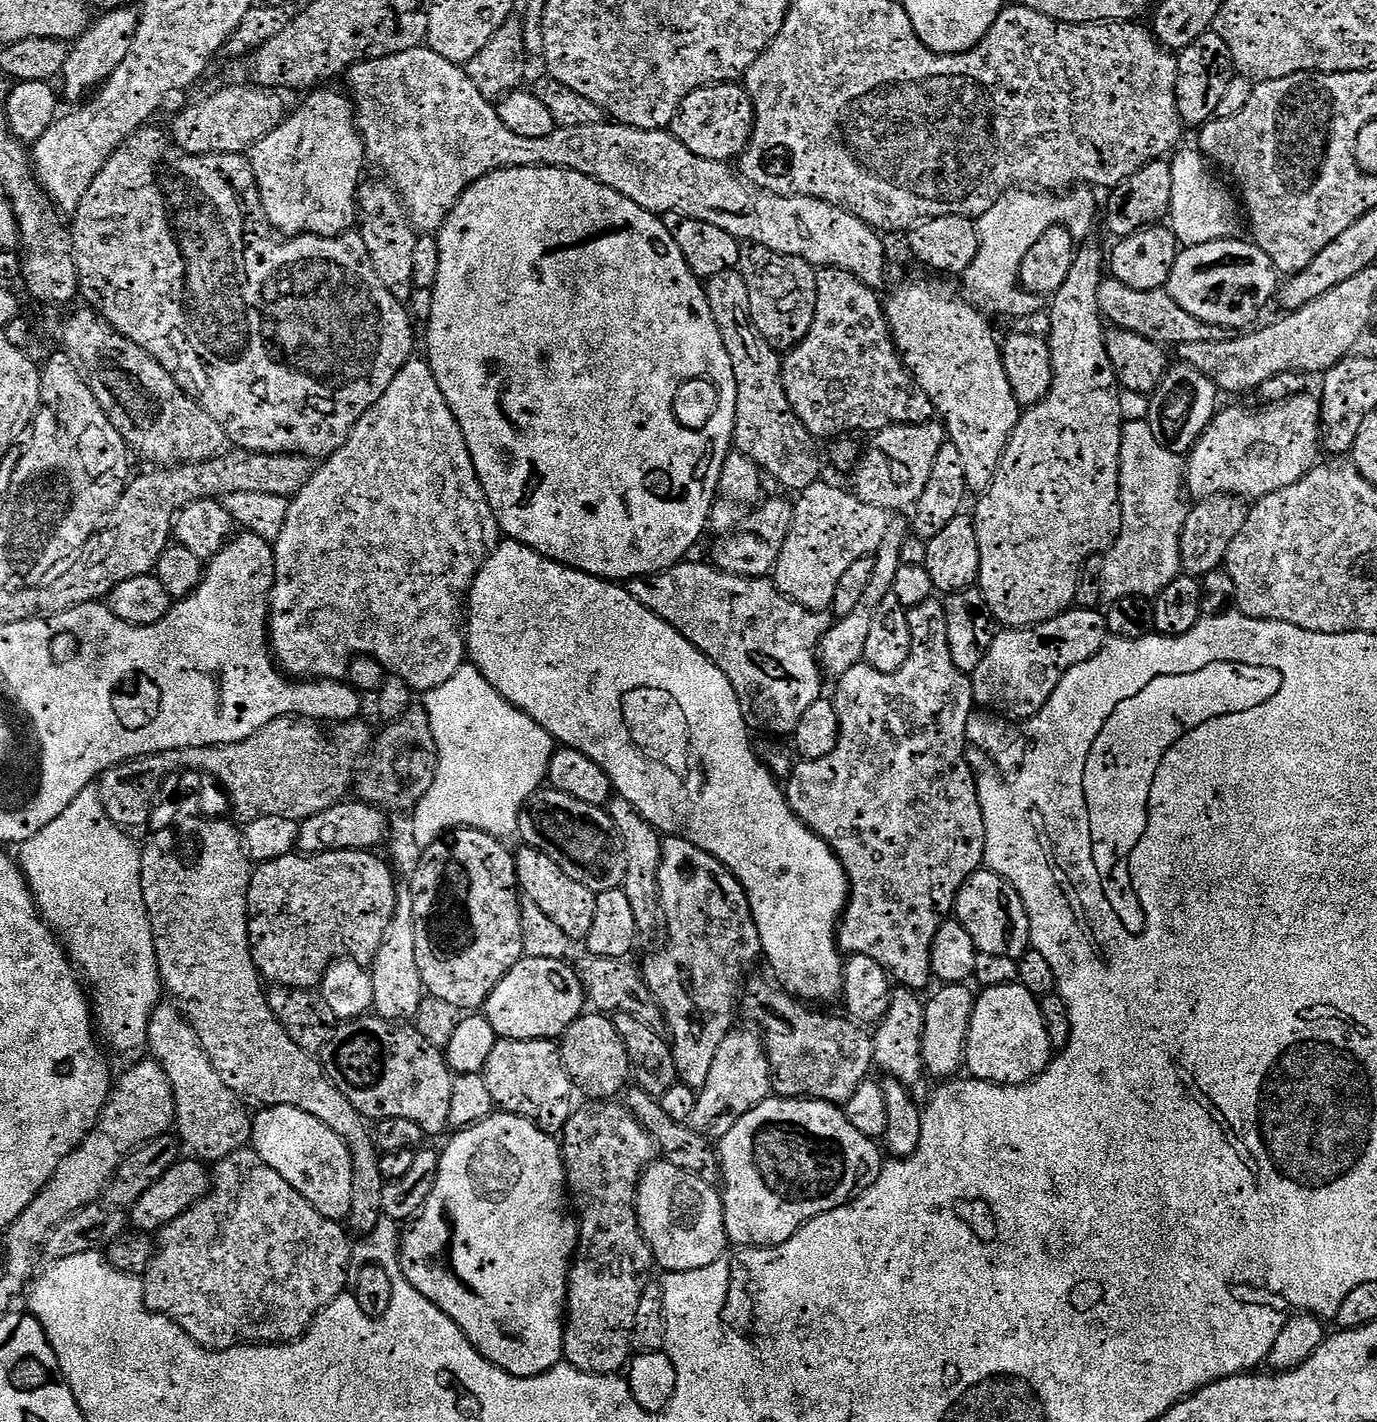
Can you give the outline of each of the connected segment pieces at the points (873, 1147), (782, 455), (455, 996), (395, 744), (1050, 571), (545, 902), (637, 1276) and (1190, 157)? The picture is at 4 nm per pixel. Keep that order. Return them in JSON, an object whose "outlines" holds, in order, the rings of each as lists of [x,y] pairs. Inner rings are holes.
{"outlines":[[[[766,1098],[733,1126],[732,1140],[736,1140],[740,1132],[792,1132],[792,1160],[788,1160],[788,1164],[806,1162],[816,1166],[816,1176],[812,1176],[812,1168],[807,1168],[808,1176],[796,1176],[796,1180],[784,1176],[784,1180],[776,1180],[776,1196],[764,1192],[764,1188],[752,1188],[760,1200],[756,1200],[756,1196],[752,1196],[752,1200],[740,1200],[740,1208],[736,1208],[740,1188],[736,1188],[732,1180],[722,1182],[722,1190],[732,1192],[728,1214],[724,1217],[728,1238],[741,1249],[773,1248],[790,1240],[815,1216],[848,1203],[875,1184],[886,1163],[881,1145],[873,1137],[862,1134],[862,1130],[850,1126],[843,1107],[827,1104],[825,1100]],[[808,1188],[812,1188],[812,1192],[808,1192]]],[[[739,270],[723,272],[707,277],[708,301],[714,314],[714,322],[722,334],[722,342],[726,346],[726,354],[730,354],[730,362],[734,366],[734,378],[738,390],[736,403],[736,435],[734,437],[735,451],[753,460],[765,473],[768,472],[784,488],[793,488],[796,494],[817,483],[820,476],[820,452],[816,449],[817,437],[806,430],[806,426],[794,414],[784,389],[784,369],[782,356],[777,349],[771,348],[765,340],[761,340],[750,315],[750,294],[746,290],[744,275]]],[[[492,892],[492,896],[476,896],[476,904],[492,904],[492,908],[479,908],[480,917],[476,918],[477,940],[475,948],[468,955],[452,964],[438,961],[432,952],[428,952],[428,944],[420,940],[420,964],[418,970],[422,974],[428,996],[450,1002],[450,1005],[461,1010],[480,1010],[488,1001],[488,996],[502,982],[502,978],[519,960],[523,960],[523,930],[516,928],[516,907],[522,900],[512,900],[508,892]]],[[[411,706],[397,720],[387,725],[384,733],[375,737],[370,748],[370,759],[358,780],[361,797],[370,798],[371,803],[385,813],[411,813],[416,804],[434,786],[438,750],[434,742],[434,730],[430,730],[430,718],[423,706]]],[[[1046,336],[1048,349],[1052,355],[1052,369],[1054,370],[1054,382],[1048,392],[1048,397],[1031,405],[1021,415],[1014,434],[1008,439],[1006,450],[1000,459],[998,470],[992,479],[992,485],[987,492],[979,497],[980,505],[974,511],[976,533],[978,534],[978,546],[980,547],[980,579],[978,590],[984,595],[988,603],[988,611],[991,612],[993,621],[1005,629],[1033,628],[1035,624],[1041,624],[1052,620],[1055,616],[1061,616],[1069,608],[1077,603],[1076,591],[1080,588],[1080,571],[1084,563],[1095,552],[1107,553],[1113,542],[1119,538],[1122,530],[1122,510],[1120,509],[1120,447],[1126,415],[1120,409],[1120,395],[1122,389],[1120,380],[1116,376],[1114,366],[1110,362],[1110,354],[1106,350],[1105,336]]],[[[524,846],[521,849],[521,852],[515,853],[519,891],[527,899],[537,903],[542,913],[546,914],[551,921],[564,928],[565,934],[572,942],[587,941],[590,934],[590,923],[585,922],[590,916],[588,888],[582,886],[582,882],[574,882],[574,878],[570,878],[570,874],[562,874],[562,866],[558,866],[558,862],[554,862],[554,858],[546,858],[546,854],[542,854],[536,848]]],[[[588,1102],[585,1108],[577,1107],[566,1122],[562,1133],[562,1155],[564,1175],[578,1213],[580,1230],[578,1259],[568,1273],[564,1360],[580,1372],[611,1376],[629,1363],[628,1351],[632,1348],[632,1331],[636,1328],[640,1299],[648,1284],[648,1271],[654,1268],[652,1251],[644,1240],[636,1217],[636,1192],[640,1189],[644,1169],[657,1159],[658,1147],[650,1133],[623,1103]]],[[[1195,147],[1192,148],[1186,149],[1185,152],[1177,151],[1170,160],[1174,182],[1170,227],[1177,241],[1189,248],[1202,246],[1206,242],[1231,240],[1239,233],[1236,231],[1240,228],[1240,220],[1242,224],[1242,208],[1233,189],[1231,187],[1228,189],[1211,172],[1213,169],[1204,153]]]]}

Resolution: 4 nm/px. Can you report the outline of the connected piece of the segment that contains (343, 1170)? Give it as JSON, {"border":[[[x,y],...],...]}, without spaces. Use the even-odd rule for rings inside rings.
{"border":[[[274,1106],[255,1113],[252,1122],[251,1147],[268,1167],[273,1168],[279,1176],[286,1178],[306,1202],[310,1202],[326,1218],[337,1222],[347,1221],[350,1214],[350,1190],[352,1189],[352,1154],[347,1144],[334,1130],[327,1128],[318,1118],[306,1114],[294,1106]]]}

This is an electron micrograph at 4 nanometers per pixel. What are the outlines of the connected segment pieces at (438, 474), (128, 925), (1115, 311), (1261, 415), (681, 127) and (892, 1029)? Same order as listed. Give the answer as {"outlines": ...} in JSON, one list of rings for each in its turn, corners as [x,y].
{"outlines":[[[[405,359],[402,370],[398,370],[394,382],[390,382],[390,390],[386,390],[386,394],[382,394],[382,398],[378,398],[372,409],[356,423],[356,429],[346,443],[327,457],[300,492],[291,497],[286,526],[282,526],[282,534],[278,534],[274,541],[276,577],[272,599],[268,602],[268,630],[271,633],[278,628],[324,628],[324,656],[328,656],[328,628],[344,628],[344,636],[336,632],[336,644],[348,640],[348,648],[364,648],[364,656],[375,657],[391,675],[404,679],[413,693],[423,694],[442,686],[446,678],[454,678],[457,670],[466,663],[466,628],[462,621],[466,616],[468,592],[486,558],[501,543],[502,533],[480,479],[476,477],[466,438],[434,378],[432,367],[427,359],[412,359]]],[[[93,786],[82,790],[82,794],[78,794],[78,798],[74,798],[50,826],[38,830],[34,838],[19,845],[18,852],[20,870],[36,900],[36,907],[90,989],[92,1015],[99,1039],[116,1052],[143,1049],[148,1043],[150,1018],[162,1000],[162,985],[154,946],[156,933],[150,926],[142,894],[141,849],[137,841],[119,828],[110,814],[106,814],[99,787]]],[[[1114,278],[1105,279],[1100,285],[1100,309],[1109,325],[1124,328],[1161,346],[1218,342],[1230,336],[1229,329],[1207,324],[1188,314],[1166,290],[1134,290]]],[[[1301,394],[1260,407],[1264,408],[1221,407],[1207,431],[1187,453],[1186,488],[1191,495],[1192,492],[1196,495],[1197,501],[1210,500],[1213,496],[1234,496],[1255,502],[1262,496],[1286,490],[1286,486],[1294,486],[1316,467],[1322,453],[1321,401],[1315,395]]],[[[725,82],[699,88],[688,95],[670,130],[692,153],[727,163],[737,159],[748,148],[754,128],[755,112],[747,89],[736,82]]],[[[903,986],[897,987],[893,991],[887,1013],[872,1034],[872,1055],[873,1063],[888,1072],[886,1074],[891,1079],[902,1082],[904,1088],[911,1093],[913,1100],[924,1102],[930,1096],[921,1048],[925,1028],[925,1003],[917,996],[919,995],[913,989]]]]}

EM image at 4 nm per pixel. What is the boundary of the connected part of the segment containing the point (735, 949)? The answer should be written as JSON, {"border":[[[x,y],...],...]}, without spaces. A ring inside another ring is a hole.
{"border":[[[680,836],[667,837],[660,845],[656,891],[662,924],[664,920],[668,927],[668,937],[653,956],[645,958],[642,975],[653,998],[664,1012],[679,1083],[699,1090],[706,1086],[706,1078],[710,1078],[710,1068],[723,1039],[733,1031],[732,1019],[736,1016],[736,995],[740,992],[740,983],[756,963],[761,963],[760,935],[750,910],[748,895],[744,893],[735,874],[725,864],[698,850],[698,846],[686,842]]]}

